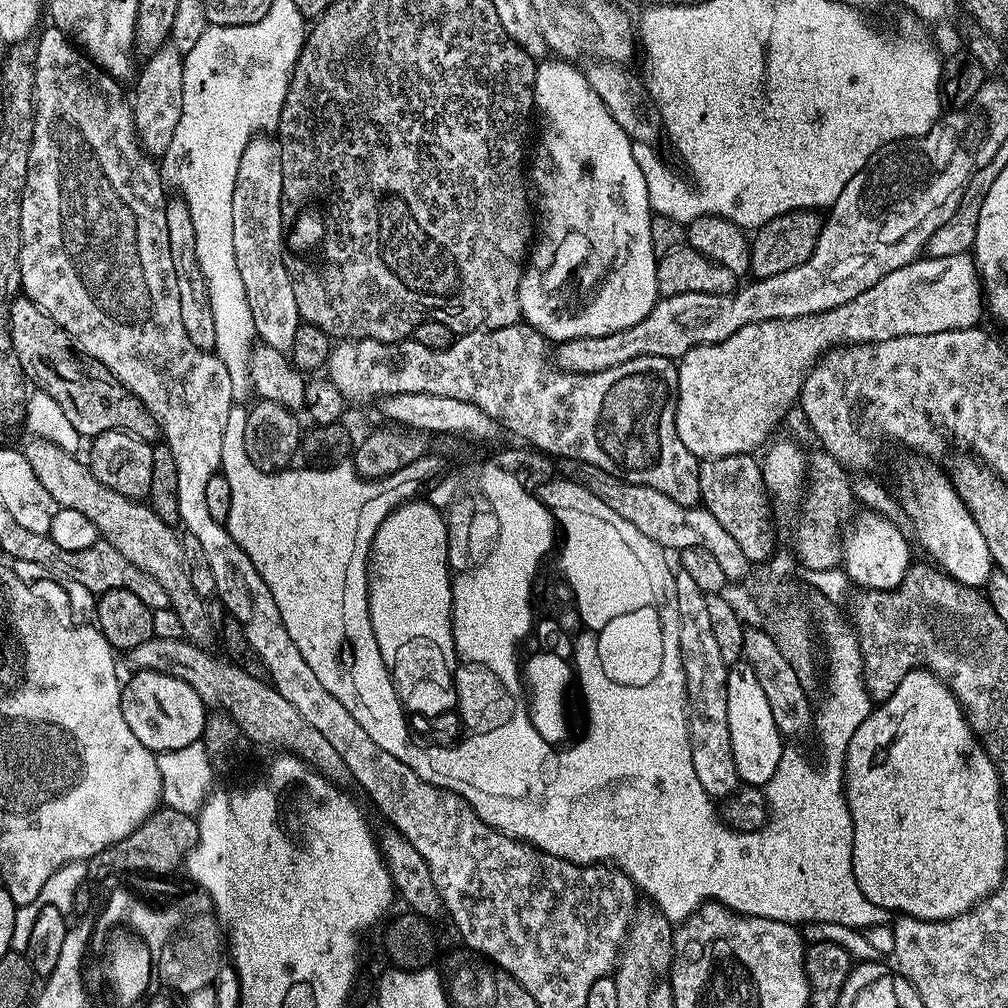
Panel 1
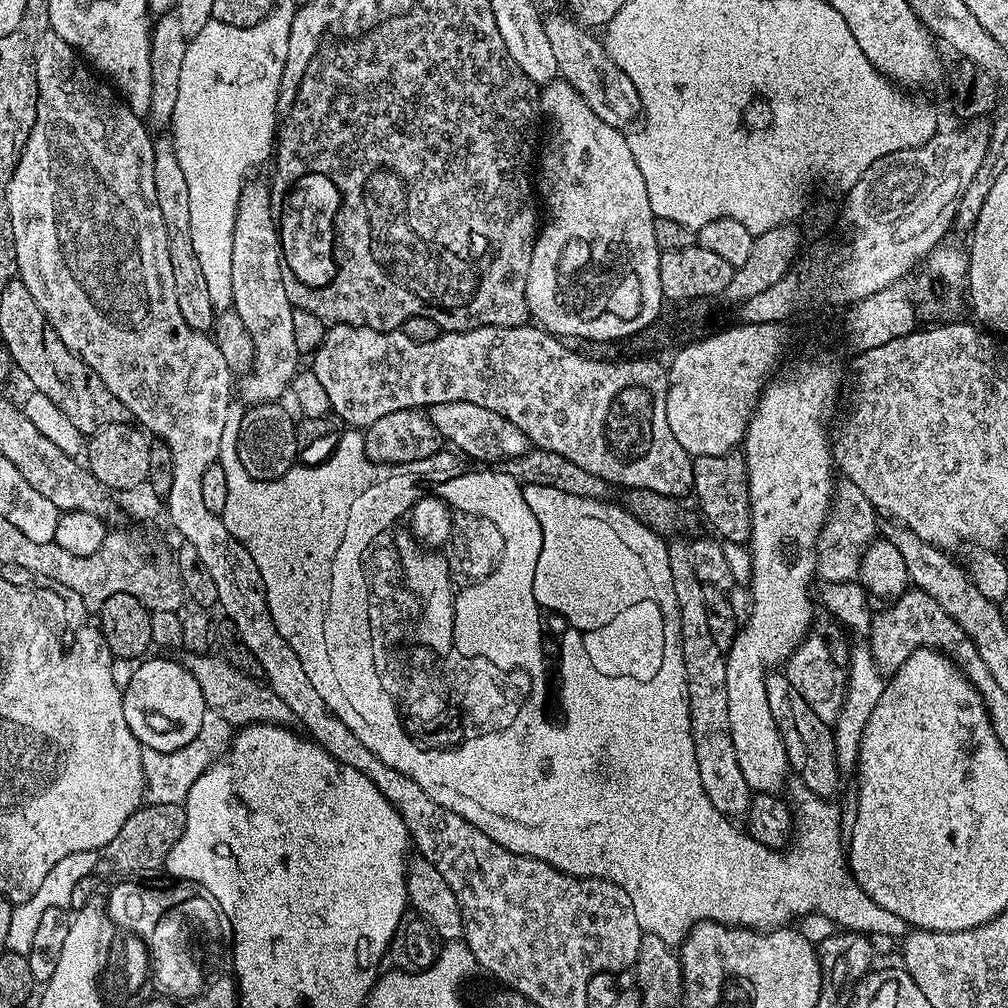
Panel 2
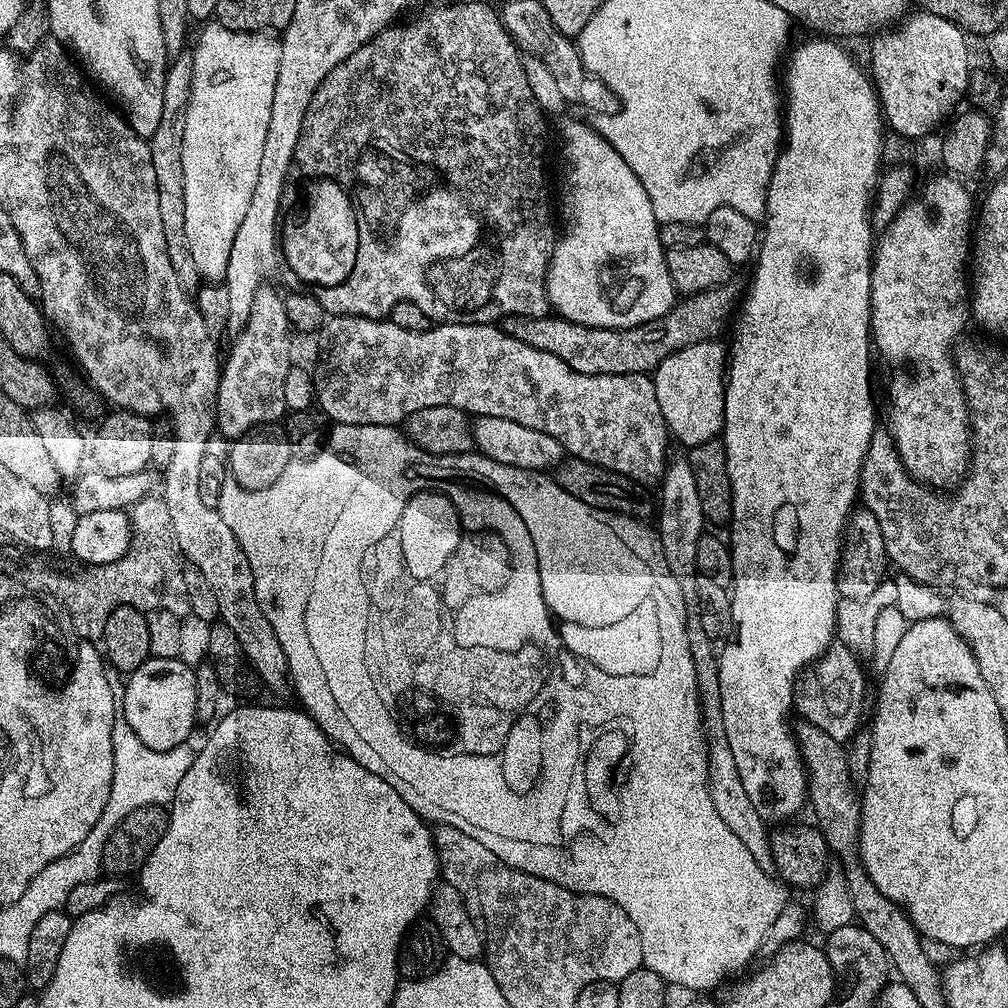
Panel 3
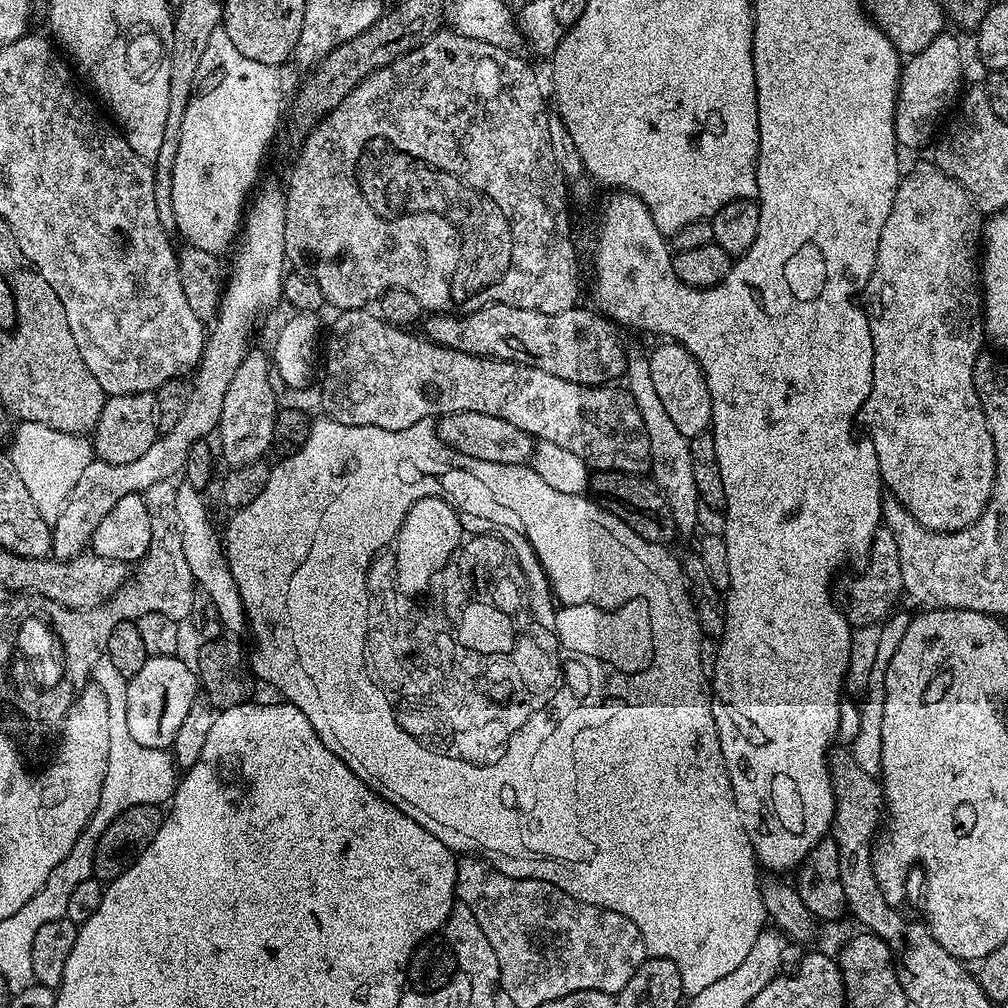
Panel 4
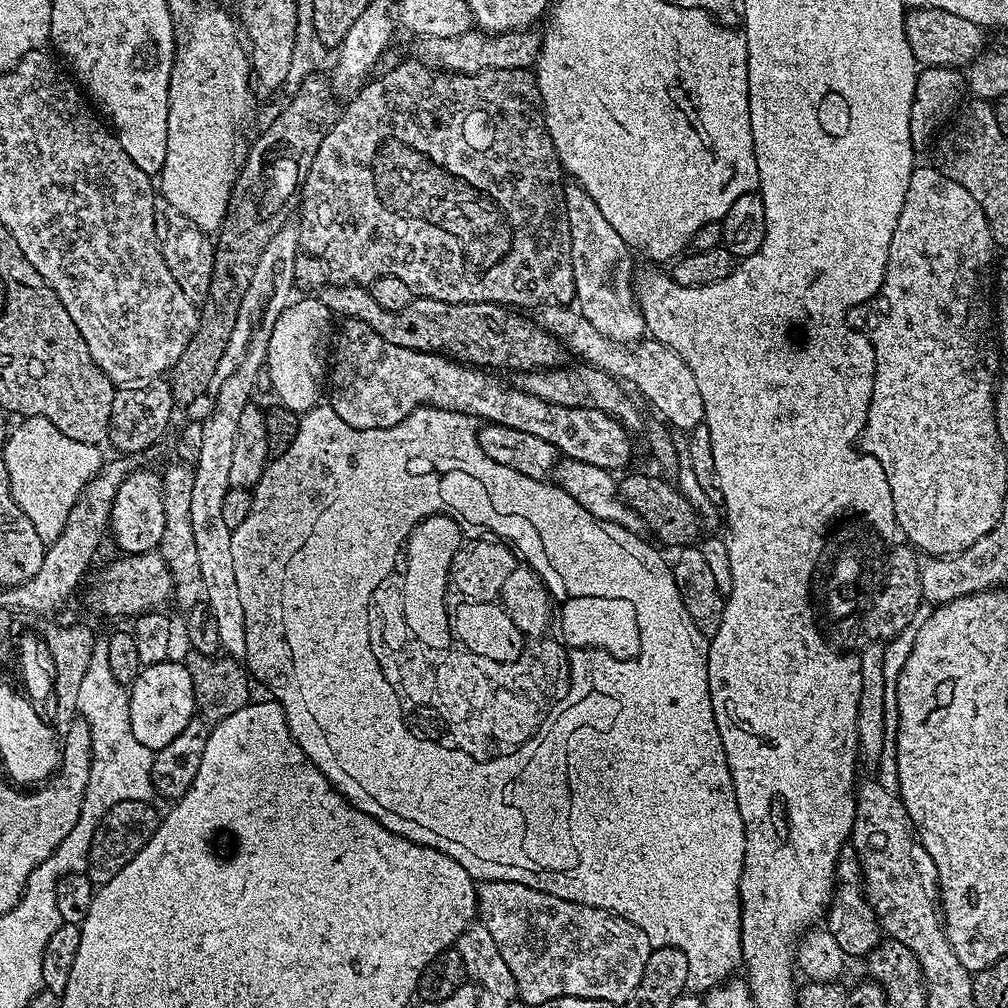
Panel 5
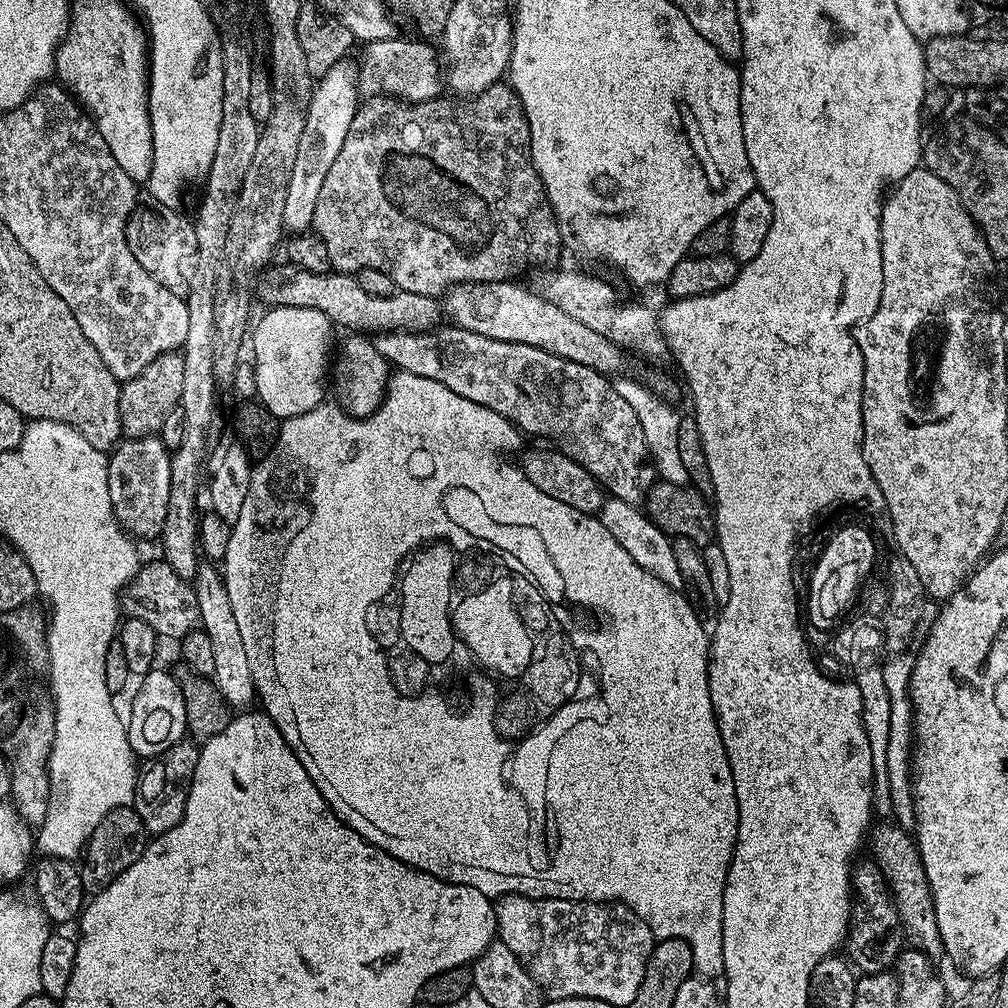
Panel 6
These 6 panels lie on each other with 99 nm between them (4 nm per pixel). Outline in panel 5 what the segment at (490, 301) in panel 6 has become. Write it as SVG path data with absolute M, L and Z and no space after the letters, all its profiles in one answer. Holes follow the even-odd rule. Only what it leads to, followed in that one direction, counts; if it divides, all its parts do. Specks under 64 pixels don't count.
M545 304L539 312L541 328L560 341L567 351L569 348L578 355L575 357L581 361L594 368L603 368L629 385L632 383L652 403L653 410L665 420L661 420L665 425L673 429L681 428L681 433L687 434L704 422L704 403L698 391L698 378L694 378L694 370L690 370L690 366L678 358L675 348L651 338L642 339L631 346L608 340L598 334L598 330L594 330L584 315L572 306Z

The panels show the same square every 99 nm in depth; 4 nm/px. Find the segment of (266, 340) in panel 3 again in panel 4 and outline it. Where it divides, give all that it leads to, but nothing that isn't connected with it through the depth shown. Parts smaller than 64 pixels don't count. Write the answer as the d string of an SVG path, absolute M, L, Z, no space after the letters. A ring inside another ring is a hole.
M252 350L245 355L234 378L230 378L230 390L226 390L226 398L222 398L222 418L218 429L218 437L220 436L218 452L220 456L224 455L229 469L257 463L263 457L260 455L272 448L274 422L278 411L278 403L276 404L278 395L270 386L272 369L273 365L267 351Z

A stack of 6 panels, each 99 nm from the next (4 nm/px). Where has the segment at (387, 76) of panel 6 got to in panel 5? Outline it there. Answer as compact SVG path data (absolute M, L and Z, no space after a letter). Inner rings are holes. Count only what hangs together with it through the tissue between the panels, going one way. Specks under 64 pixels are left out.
M469 30L463 36L454 38L424 38L414 53L419 63L428 65L433 70L443 70L449 74L471 74L484 72L488 68L527 68L535 65L540 54L541 37L532 30L505 32L503 34L481 34Z

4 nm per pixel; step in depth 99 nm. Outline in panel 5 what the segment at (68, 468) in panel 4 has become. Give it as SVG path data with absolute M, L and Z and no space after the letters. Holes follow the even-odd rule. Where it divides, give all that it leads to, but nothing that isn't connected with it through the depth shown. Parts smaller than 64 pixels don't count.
M25 416L17 424L20 425L17 428L15 425L9 431L8 440L2 446L2 452L4 452L2 462L8 471L12 497L16 505L20 507L21 514L30 518L34 530L38 532L38 538L51 542L57 540L62 534L62 530L66 526L66 518L70 514L74 502L84 493L84 487L100 471L102 467L101 449L95 444L74 442L74 438L66 438L66 434L62 434L62 430L58 430L58 426L54 426L54 422L41 416Z

